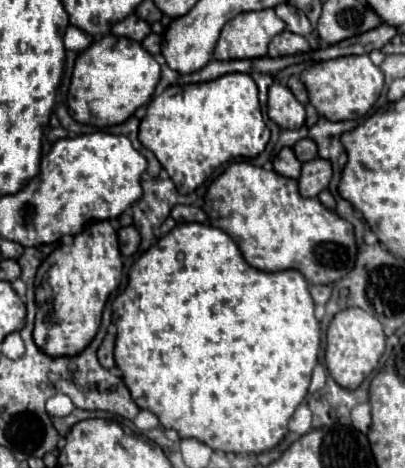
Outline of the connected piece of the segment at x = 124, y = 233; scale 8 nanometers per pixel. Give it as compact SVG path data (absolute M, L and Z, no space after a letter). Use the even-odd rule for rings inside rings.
M122 227L118 229L118 241L120 241L120 253L124 257L130 257L138 251L138 245L140 245L140 233L136 227Z

